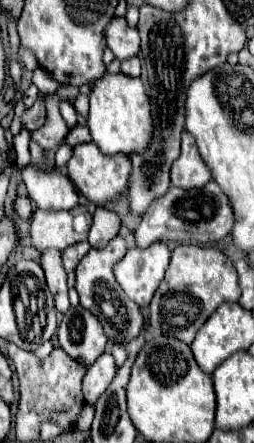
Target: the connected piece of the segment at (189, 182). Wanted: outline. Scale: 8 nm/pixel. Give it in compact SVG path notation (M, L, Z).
M183 131L181 137L181 155L171 167L171 183L179 189L197 189L211 181L211 173L203 163L195 139L191 133Z

